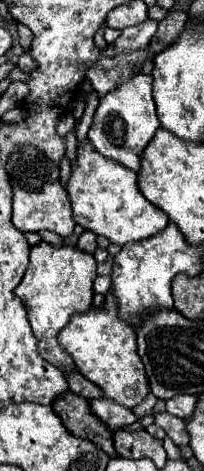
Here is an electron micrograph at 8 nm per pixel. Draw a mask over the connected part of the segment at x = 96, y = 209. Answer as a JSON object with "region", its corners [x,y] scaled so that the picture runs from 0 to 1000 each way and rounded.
{"region":[[[436,297],[377,314],[377,335],[348,348],[348,374],[328,382],[328,408],[358,442],[358,467],[436,493],[515,501],[544,518],[623,518],[730,505],[789,493],[828,463],[799,446],[750,437],[672,399],[672,365],[613,357],[495,331]]]}

